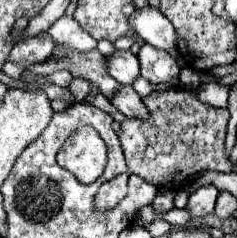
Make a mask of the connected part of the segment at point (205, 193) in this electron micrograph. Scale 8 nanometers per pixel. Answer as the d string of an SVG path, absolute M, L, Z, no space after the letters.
M201 186L197 192L193 192L189 196L189 204L187 204L187 210L191 212L191 216L205 218L207 214L211 214L215 208L217 194L219 194L219 190L215 186Z

